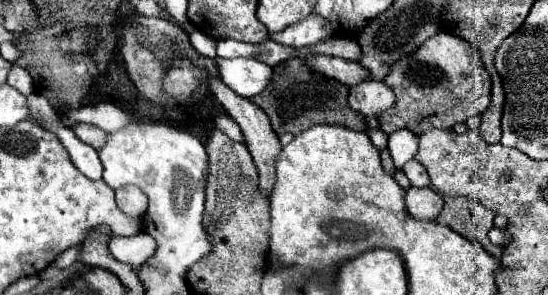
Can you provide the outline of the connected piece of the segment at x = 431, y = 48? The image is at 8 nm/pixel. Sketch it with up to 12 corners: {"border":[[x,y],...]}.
{"border":[[448,32],[392,64],[386,134],[450,130],[490,106],[478,50]]}

